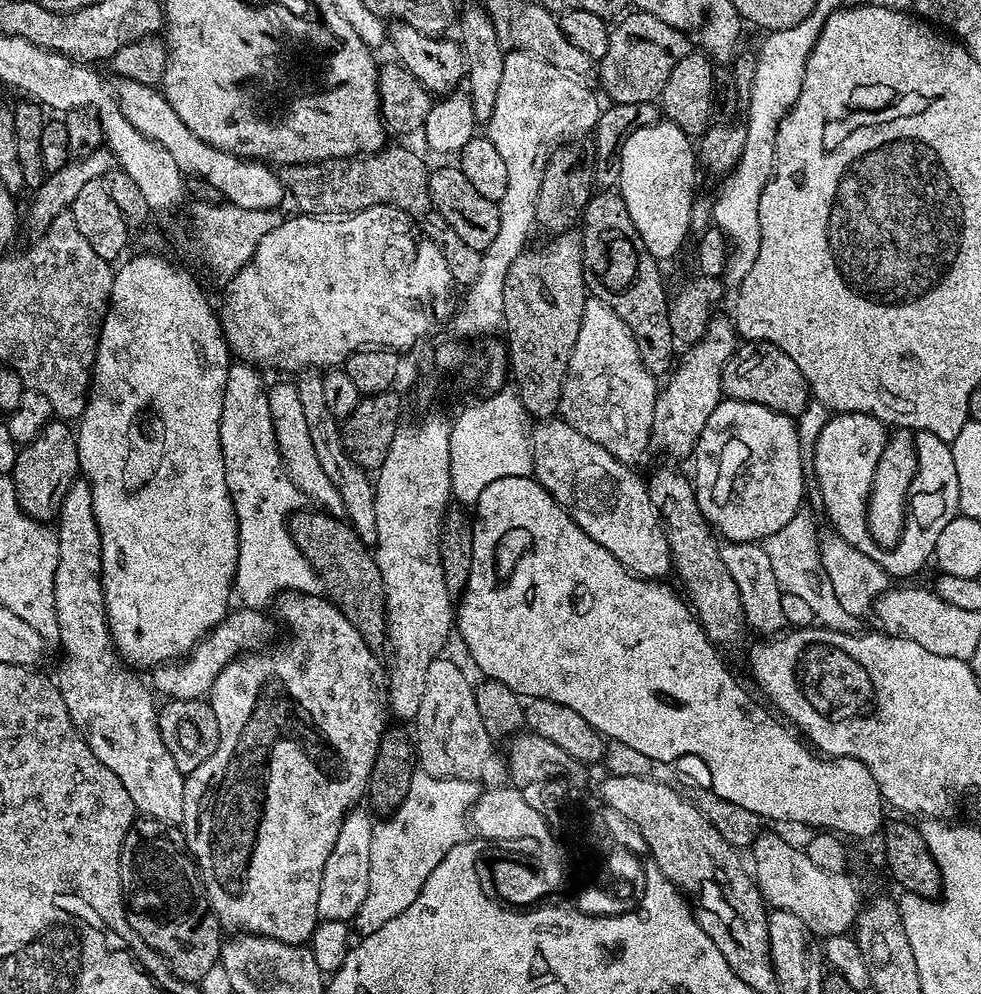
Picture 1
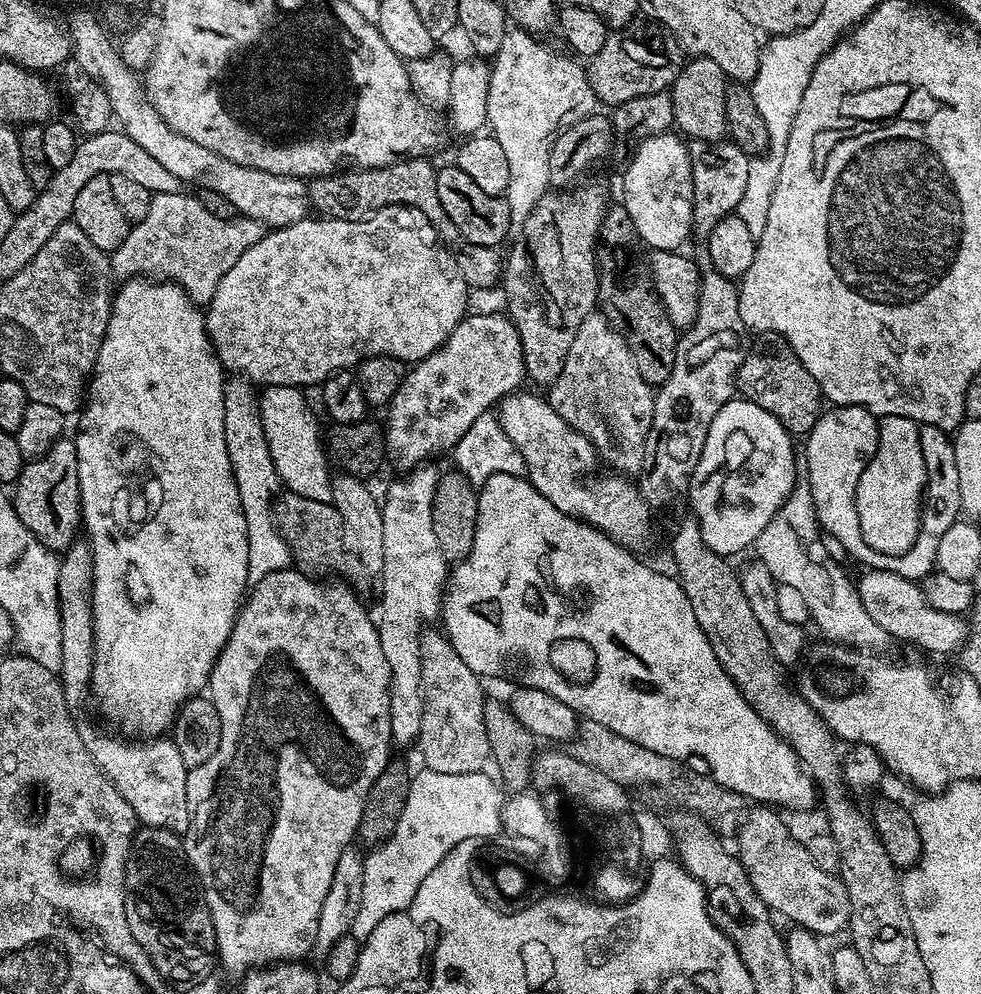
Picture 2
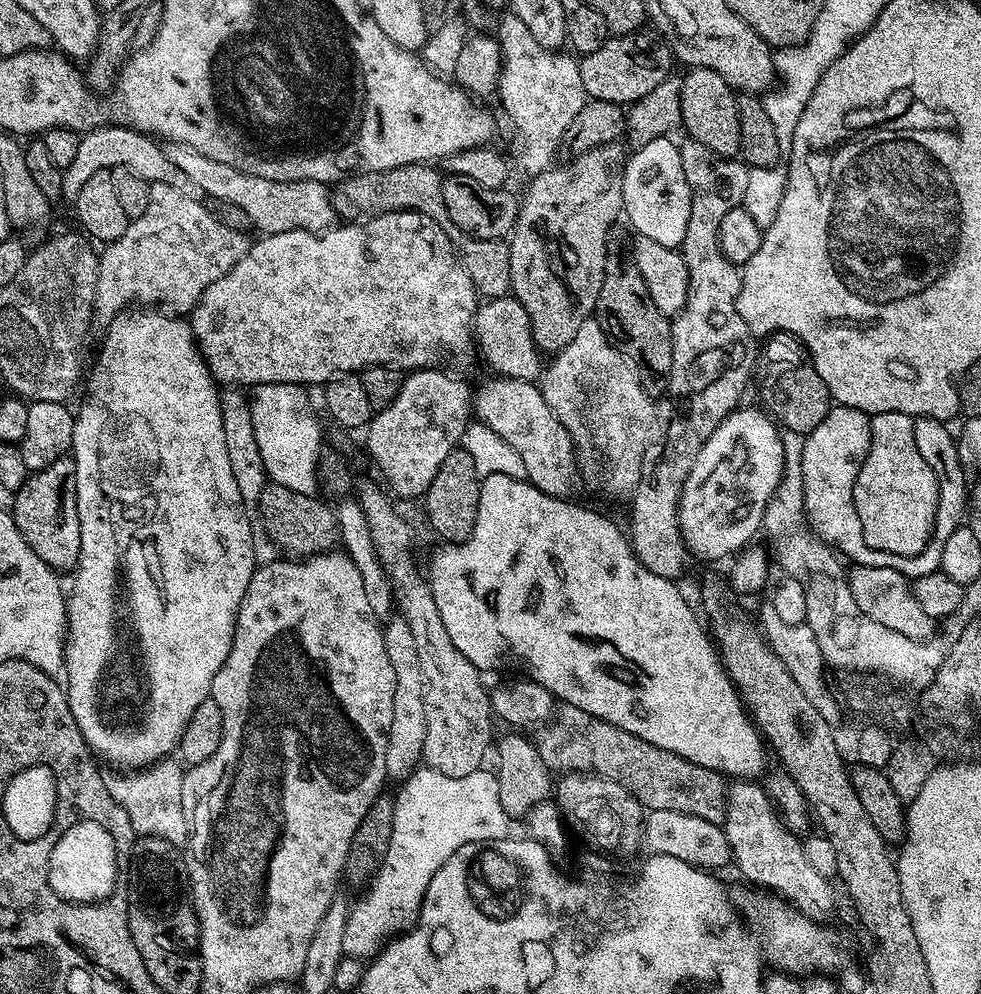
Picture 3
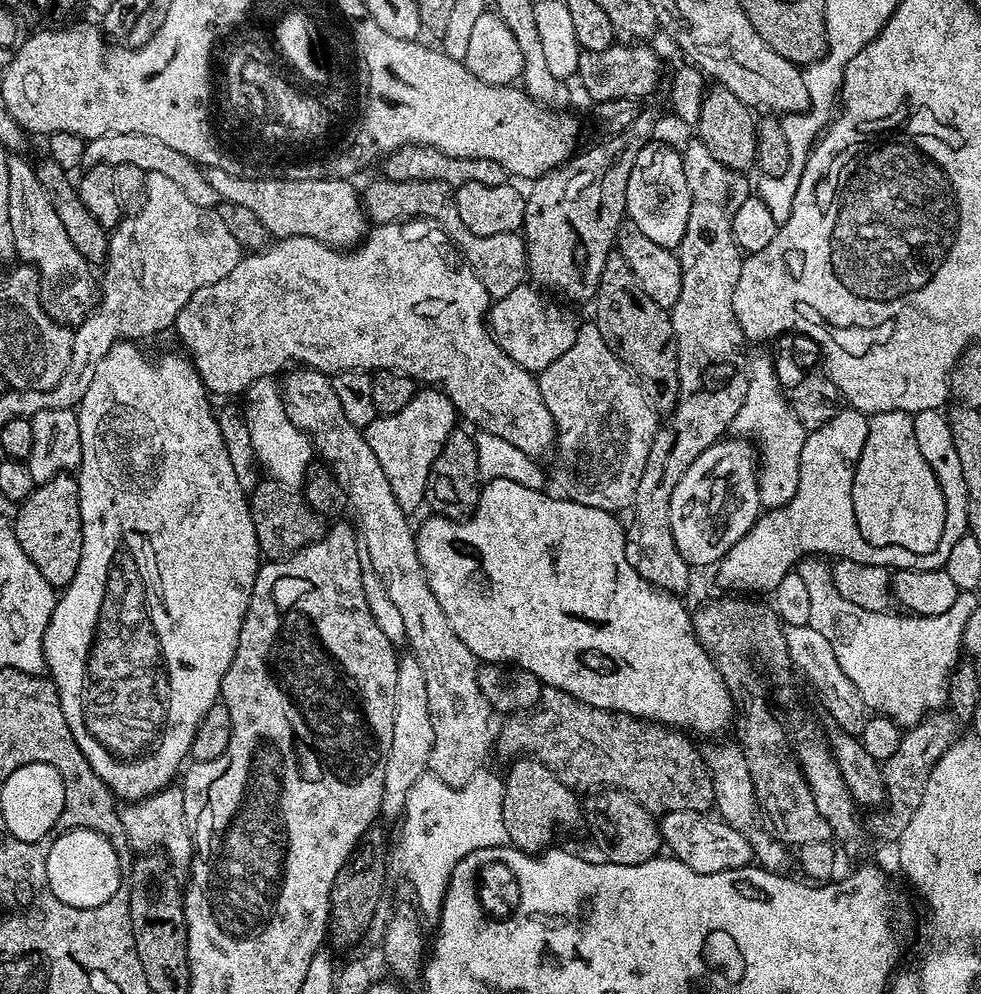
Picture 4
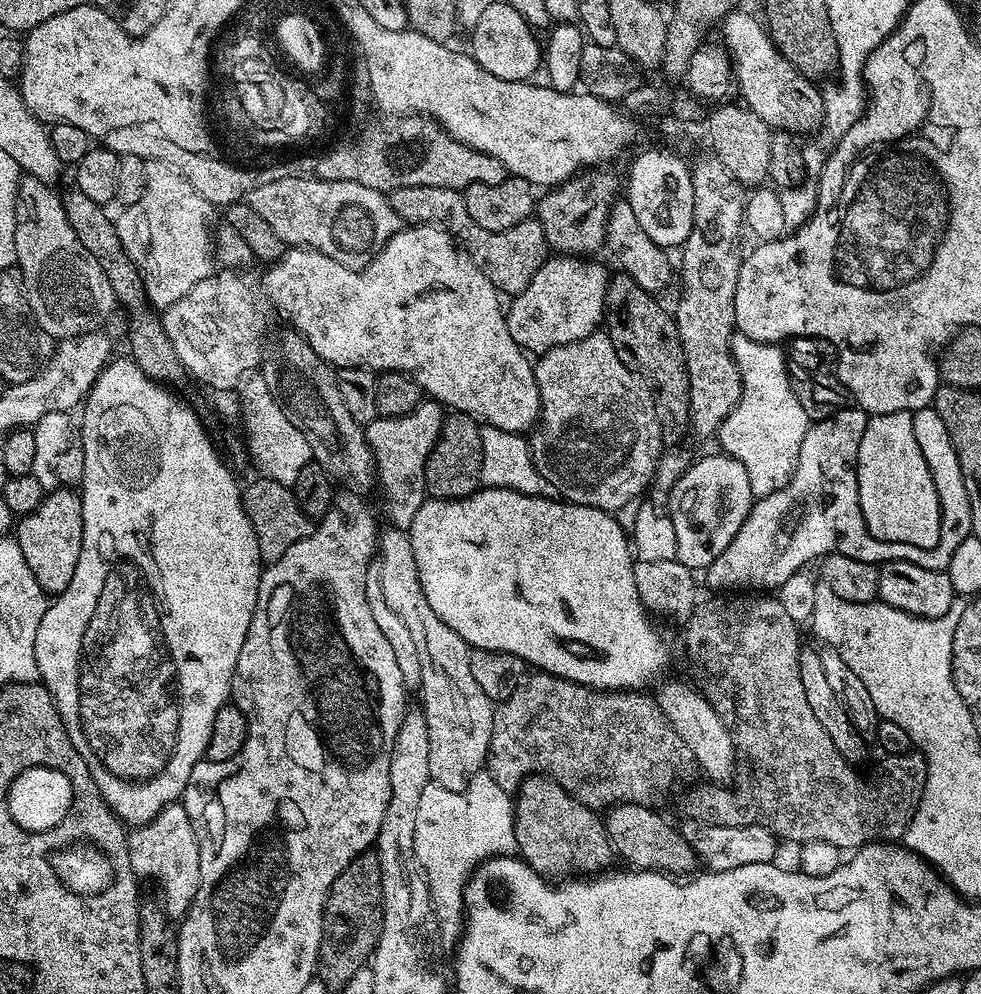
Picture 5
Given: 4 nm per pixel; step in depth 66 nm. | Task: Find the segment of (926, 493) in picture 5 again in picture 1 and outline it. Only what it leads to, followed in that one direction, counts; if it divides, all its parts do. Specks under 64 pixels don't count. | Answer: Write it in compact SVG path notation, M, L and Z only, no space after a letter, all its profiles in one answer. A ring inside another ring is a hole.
M895 429L879 456L871 480L871 494L868 496L868 532L882 548L893 548L902 538L907 523L907 497L916 480L916 472L915 435L909 429Z

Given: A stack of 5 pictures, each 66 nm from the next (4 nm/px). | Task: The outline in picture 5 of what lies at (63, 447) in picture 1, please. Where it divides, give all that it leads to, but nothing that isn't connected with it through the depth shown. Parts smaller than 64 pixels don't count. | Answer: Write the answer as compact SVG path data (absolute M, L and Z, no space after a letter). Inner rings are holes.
M72 488L51 489L35 510L15 521L14 539L40 589L46 594L64 592L66 586L70 586L70 578L74 578L74 566L78 566L78 554L82 550L82 506L79 495Z

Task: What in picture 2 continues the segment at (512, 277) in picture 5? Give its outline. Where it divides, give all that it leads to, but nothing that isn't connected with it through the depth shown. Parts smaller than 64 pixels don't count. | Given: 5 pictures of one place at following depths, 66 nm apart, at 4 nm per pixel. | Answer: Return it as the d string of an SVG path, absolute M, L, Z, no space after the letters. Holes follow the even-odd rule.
M405 158L396 160L390 166L382 166L381 168L341 170L335 172L332 176L317 176L315 180L307 185L311 207L315 211L317 208L320 211L317 213L327 214L333 220L362 220L365 216L375 212L377 208L385 208L391 204L405 204L414 210L422 210L422 214L426 214L426 218L430 218L430 222L437 234L440 235L440 239L454 253L458 270L462 274L462 278L468 283L469 289L492 288L495 284L497 287L502 276L501 254L499 256L499 251L490 246L474 246L470 242L466 242L466 238L462 238L462 234L458 234L454 222L450 222L450 218L446 218L446 214L442 210L442 202L438 202L438 190L436 189L437 169L432 168L431 162L424 159L428 158Z

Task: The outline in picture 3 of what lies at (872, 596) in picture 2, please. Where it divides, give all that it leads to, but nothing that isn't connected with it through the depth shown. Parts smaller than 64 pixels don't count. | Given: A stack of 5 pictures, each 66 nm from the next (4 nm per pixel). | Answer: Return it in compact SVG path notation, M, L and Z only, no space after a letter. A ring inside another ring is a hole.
M857 564L847 569L848 589L854 594L857 612L864 616L874 618L874 622L882 622L882 626L890 630L898 630L898 634L906 634L908 638L918 641L933 639L937 621L918 602L918 598L912 593L912 584L909 577L903 572L887 568L886 566L866 566Z

